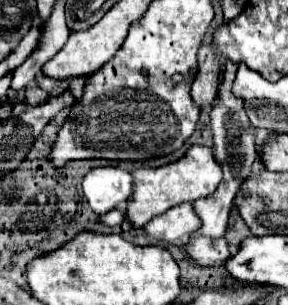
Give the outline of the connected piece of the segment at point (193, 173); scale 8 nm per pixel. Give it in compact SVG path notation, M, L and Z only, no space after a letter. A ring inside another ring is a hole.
M192 146L184 158L178 162L160 166L160 168L138 168L132 172L134 188L132 198L126 206L126 220L132 224L132 228L146 226L154 216L164 214L166 210L174 208L182 202L194 202L198 198L206 198L212 194L222 178L222 168L214 160L214 154L210 146Z

